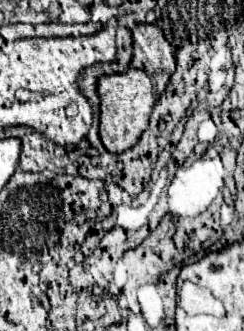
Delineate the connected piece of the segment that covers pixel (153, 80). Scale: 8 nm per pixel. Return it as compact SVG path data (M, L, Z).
M138 24L132 32L134 38L134 58L126 74L102 76L98 82L100 94L100 138L106 150L120 154L134 146L142 132L148 128L150 112L156 100L168 86L168 80L176 68L174 46L164 38L162 30L154 24Z

